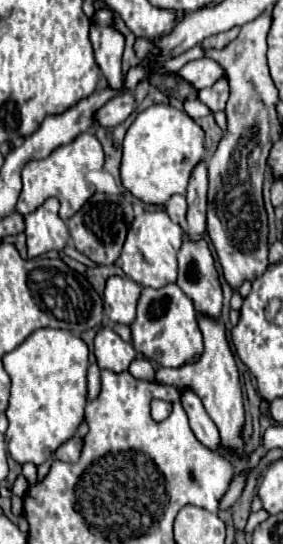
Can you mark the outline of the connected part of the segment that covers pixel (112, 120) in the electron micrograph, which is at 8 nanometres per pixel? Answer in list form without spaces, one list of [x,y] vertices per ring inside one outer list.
[[[121,93],[103,105],[95,113],[95,119],[103,127],[115,127],[133,113],[133,103],[135,103],[135,97],[131,93]]]

